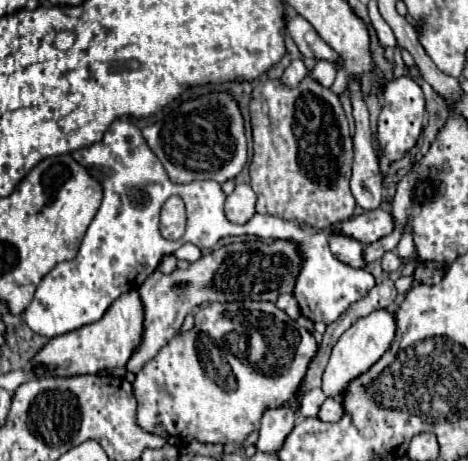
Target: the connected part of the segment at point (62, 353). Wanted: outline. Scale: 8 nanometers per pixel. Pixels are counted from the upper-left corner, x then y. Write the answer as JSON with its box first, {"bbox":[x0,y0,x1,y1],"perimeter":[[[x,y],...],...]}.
{"bbox":[33,290,143,378],"perimeter":[[[131,290],[129,294],[121,294],[121,298],[117,298],[117,302],[109,306],[101,320],[47,340],[47,344],[35,354],[33,362],[35,366],[47,368],[49,374],[65,378],[113,370],[127,364],[133,350],[141,342],[141,332],[143,332],[143,304],[137,290]]]}

